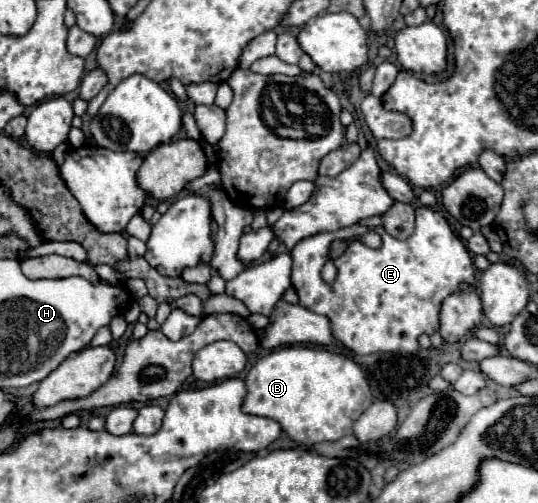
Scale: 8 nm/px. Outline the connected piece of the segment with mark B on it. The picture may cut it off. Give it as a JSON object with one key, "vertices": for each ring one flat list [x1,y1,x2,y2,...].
{"vertices":[[282,347,258,359,246,373,246,397,242,401,242,411,258,417,268,417,280,423,282,431,290,435,292,441,302,445,314,445,322,441,336,441,344,435,352,435,352,423,372,405,374,397,364,371,348,357,330,353,326,349,310,347]]}

